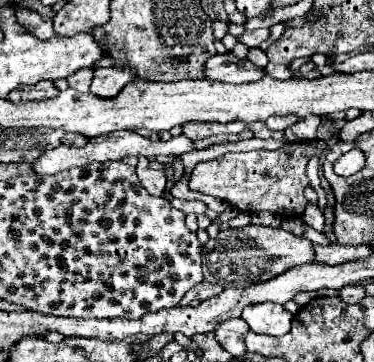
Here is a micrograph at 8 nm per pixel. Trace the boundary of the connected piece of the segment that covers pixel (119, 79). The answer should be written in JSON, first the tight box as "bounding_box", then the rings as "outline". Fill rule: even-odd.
{"bounding_box":[91,68,133,98],"outline":[[[95,68],[95,78],[91,84],[91,94],[99,96],[99,98],[113,98],[121,92],[121,88],[125,84],[129,84],[133,80],[133,74],[129,72],[129,68],[125,70],[117,70],[117,68]]]}

